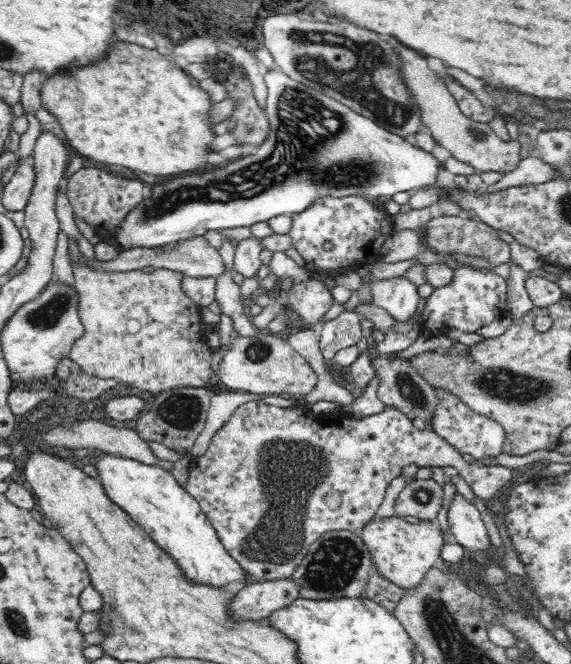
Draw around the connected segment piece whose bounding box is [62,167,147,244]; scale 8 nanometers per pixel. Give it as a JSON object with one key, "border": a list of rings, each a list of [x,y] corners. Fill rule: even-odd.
{"border":[[[81,167],[71,176],[64,176],[62,185],[75,218],[94,226],[99,240],[108,244],[116,244],[116,231],[121,229],[127,214],[144,200],[144,189],[147,187],[140,180],[113,176],[112,173],[106,173],[96,167]]]}

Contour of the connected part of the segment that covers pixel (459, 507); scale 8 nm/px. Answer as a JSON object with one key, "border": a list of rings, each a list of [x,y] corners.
{"border":[[[460,493],[454,497],[447,515],[448,530],[453,541],[457,541],[465,549],[480,554],[492,548],[480,512]]]}

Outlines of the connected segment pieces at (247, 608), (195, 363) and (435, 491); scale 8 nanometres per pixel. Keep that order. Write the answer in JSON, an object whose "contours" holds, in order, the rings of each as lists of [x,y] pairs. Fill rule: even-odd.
{"contours":[[[[291,577],[256,584],[247,583],[236,594],[229,610],[241,618],[267,618],[275,610],[290,606],[294,599],[301,597],[300,589],[300,585]]],[[[80,265],[73,266],[73,275],[75,278],[76,293],[78,293],[77,312],[84,325],[84,335],[76,340],[72,346],[72,351],[68,354],[68,358],[78,364],[81,370],[92,376],[102,379],[113,379],[126,383],[148,392],[162,392],[163,390],[170,390],[178,387],[194,387],[200,388],[206,386],[213,377],[212,368],[210,368],[210,350],[207,346],[206,337],[202,332],[202,318],[198,312],[198,306],[184,294],[180,280],[182,280],[182,273],[168,269],[147,269],[147,270],[130,270],[128,272],[106,272],[94,271],[90,267],[80,267]]],[[[434,479],[419,480],[405,485],[395,504],[395,514],[416,516],[422,521],[435,521],[444,504],[444,489]]]]}

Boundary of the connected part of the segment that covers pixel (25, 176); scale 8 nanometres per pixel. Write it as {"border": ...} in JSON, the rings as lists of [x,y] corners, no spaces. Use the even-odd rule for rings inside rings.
{"border":[[[32,161],[22,162],[17,166],[2,191],[1,203],[9,212],[25,210],[35,185],[35,174]]]}

